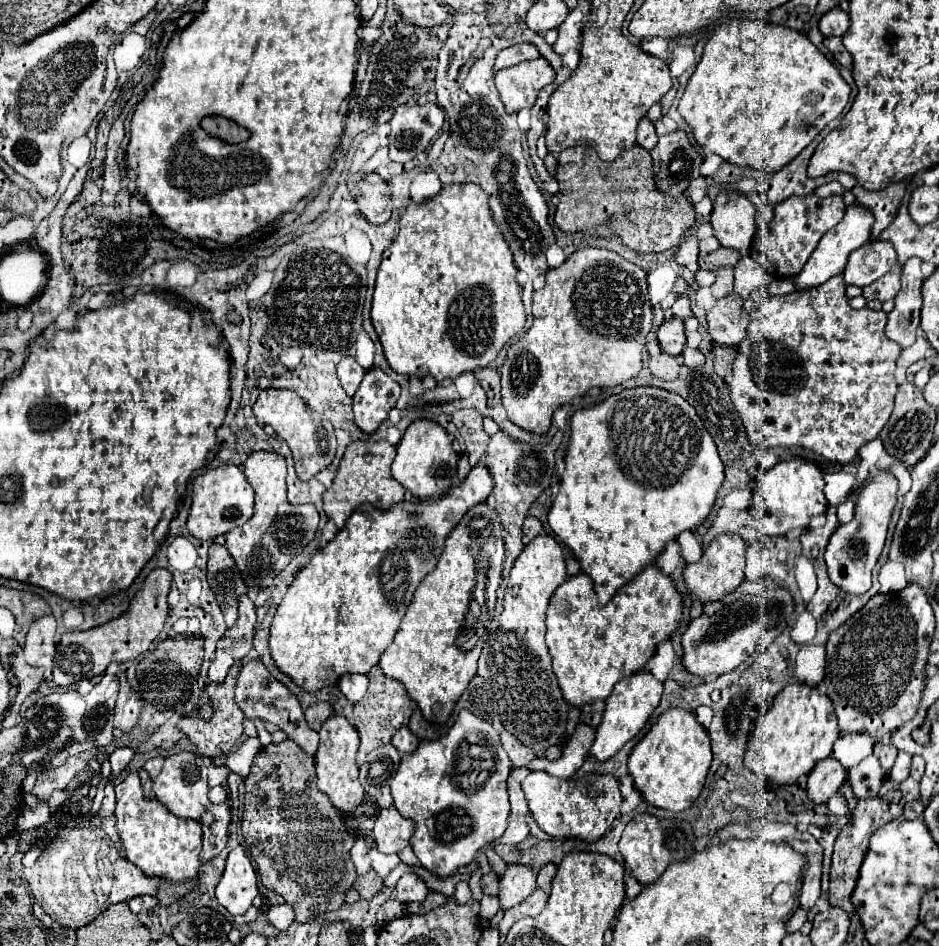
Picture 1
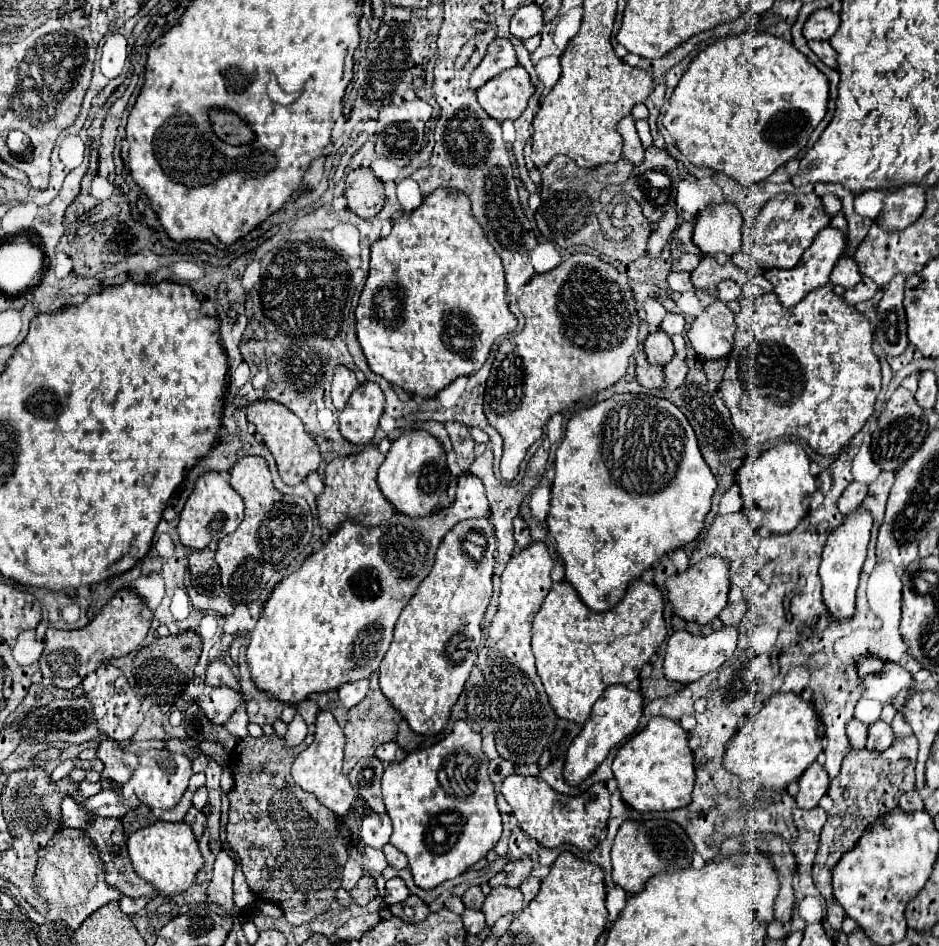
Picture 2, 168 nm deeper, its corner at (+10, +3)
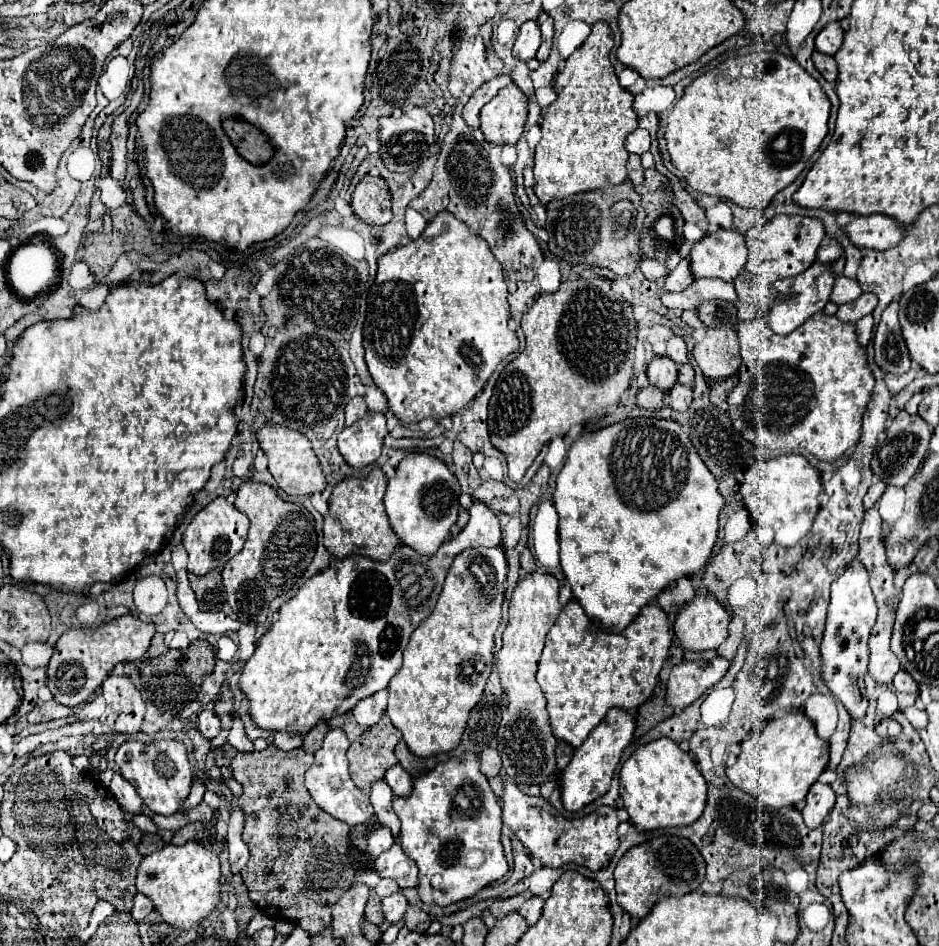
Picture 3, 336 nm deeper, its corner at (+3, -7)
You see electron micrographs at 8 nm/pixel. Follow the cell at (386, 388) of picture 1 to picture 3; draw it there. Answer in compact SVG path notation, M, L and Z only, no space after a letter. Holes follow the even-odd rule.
M368 412L360 422L354 422L338 434L338 450L348 466L364 468L378 460L386 434L384 414Z

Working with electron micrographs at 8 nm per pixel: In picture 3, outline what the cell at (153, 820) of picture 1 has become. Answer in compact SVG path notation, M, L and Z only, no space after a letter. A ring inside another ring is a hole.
M196 840L184 846L166 844L162 850L142 860L136 886L138 892L152 900L164 922L178 930L192 930L220 904L220 862L214 852Z

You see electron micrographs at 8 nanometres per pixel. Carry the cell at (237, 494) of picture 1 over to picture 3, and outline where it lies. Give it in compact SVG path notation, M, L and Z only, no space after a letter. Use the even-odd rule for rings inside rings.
M218 496L216 500L212 500L206 508L202 508L192 522L188 524L188 528L184 530L182 536L182 546L188 552L188 564L186 570L196 574L196 576L204 576L210 570L222 570L224 564L236 556L240 552L240 548L246 542L246 532L248 532L248 518L244 514L240 514L236 510L234 504L226 502L226 498Z

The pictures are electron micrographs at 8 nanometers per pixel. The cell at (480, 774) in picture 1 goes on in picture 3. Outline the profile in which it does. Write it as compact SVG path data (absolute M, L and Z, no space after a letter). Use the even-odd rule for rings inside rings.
M464 754L462 760L448 760L448 762L442 762L438 764L432 772L428 772L426 776L420 776L418 780L414 780L414 790L408 798L394 798L394 810L402 822L402 830L400 830L400 838L398 838L398 844L404 848L404 854L408 858L412 858L418 866L418 894L422 898L424 904L436 904L436 906L450 906L454 902L460 902L460 900L466 900L466 898L472 898L474 894L478 894L482 888L486 888L488 884L504 878L504 874L508 872L508 862L506 862L506 856L504 856L504 846L500 842L500 830L502 830L502 818L500 818L500 804L498 804L498 798L494 796L494 792L490 790L488 786L488 780L486 776L480 772L480 760L478 756L474 754Z

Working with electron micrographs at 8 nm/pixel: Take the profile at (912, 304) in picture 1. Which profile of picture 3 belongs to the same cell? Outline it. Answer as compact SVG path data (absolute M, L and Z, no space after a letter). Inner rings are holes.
M892 302L884 314L874 334L874 362L882 372L906 374L910 370L908 348L904 346L900 324L898 324L898 304Z

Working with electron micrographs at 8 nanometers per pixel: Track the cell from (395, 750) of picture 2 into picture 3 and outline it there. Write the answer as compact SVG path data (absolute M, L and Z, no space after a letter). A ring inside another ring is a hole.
M400 764L392 766L392 770L386 772L384 780L386 780L388 786L392 788L394 796L406 798L406 796L412 792L412 778L410 778L410 774L408 774Z

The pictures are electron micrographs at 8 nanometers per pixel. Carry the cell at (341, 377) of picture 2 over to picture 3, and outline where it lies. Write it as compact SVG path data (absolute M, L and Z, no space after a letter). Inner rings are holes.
M362 396L352 398L352 402L346 406L346 426L352 426L356 420L360 420L368 412L366 402Z

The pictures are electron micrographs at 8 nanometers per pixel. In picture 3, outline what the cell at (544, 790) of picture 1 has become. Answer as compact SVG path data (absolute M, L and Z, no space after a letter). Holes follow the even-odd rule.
M502 774L504 780L504 794L500 798L502 802L502 822L514 830L516 838L524 844L524 848L532 854L534 860L538 860L542 866L548 868L562 868L566 864L582 864L588 870L596 872L602 870L614 856L618 848L618 816L616 808L600 806L596 812L584 816L584 818L562 818L554 812L554 808L548 804L548 800L540 796L526 796L520 792L516 782L508 778L508 774Z

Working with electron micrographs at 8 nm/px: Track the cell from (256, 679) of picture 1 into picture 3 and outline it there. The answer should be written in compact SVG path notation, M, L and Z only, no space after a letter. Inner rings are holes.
M210 710L200 712L200 716L198 716L198 730L202 732L202 736L206 740L212 740L220 732L220 718L214 712L210 712Z

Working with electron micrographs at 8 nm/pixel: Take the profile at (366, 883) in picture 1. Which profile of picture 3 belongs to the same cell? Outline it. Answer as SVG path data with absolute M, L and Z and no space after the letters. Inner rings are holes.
M372 892L370 900L368 900L368 906L366 906L366 920L370 924L376 924L376 926L382 926L382 922L384 922L384 914L380 910L380 898L374 892Z

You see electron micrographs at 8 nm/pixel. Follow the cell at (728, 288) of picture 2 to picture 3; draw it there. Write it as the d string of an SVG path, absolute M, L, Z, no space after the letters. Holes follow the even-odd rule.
M708 278L708 280L694 280L682 292L662 292L662 304L670 310L696 310L702 302L710 300L728 300L734 302L738 296L734 290L724 290L724 282Z

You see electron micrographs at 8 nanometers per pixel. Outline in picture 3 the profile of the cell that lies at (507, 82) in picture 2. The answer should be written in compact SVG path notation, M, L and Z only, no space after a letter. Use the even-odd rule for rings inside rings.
M516 86L502 88L480 112L480 130L488 144L516 144L526 124L526 96Z

